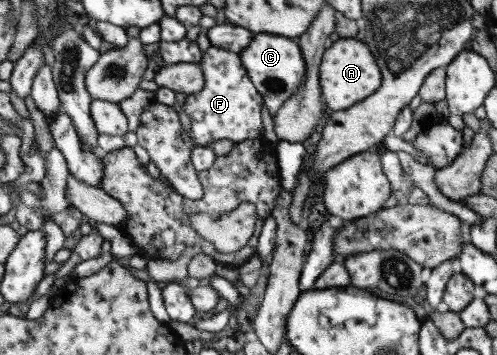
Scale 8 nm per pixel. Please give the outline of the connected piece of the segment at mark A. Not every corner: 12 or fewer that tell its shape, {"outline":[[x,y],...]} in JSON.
{"outline":[[328,43],[319,66],[325,105],[346,110],[381,84],[367,46]]}

